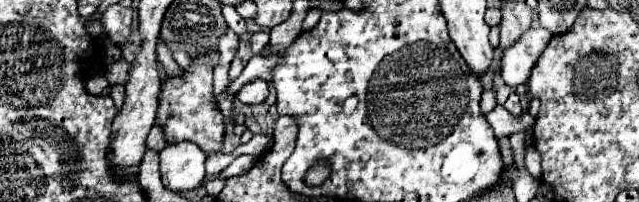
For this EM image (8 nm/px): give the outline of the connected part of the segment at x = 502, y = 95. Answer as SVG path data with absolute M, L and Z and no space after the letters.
M499 69L493 73L493 91L497 93L497 103L499 103L499 105L503 105L503 103L507 101L509 93L511 93L511 89L509 89L509 87L503 83L503 79L501 79Z

